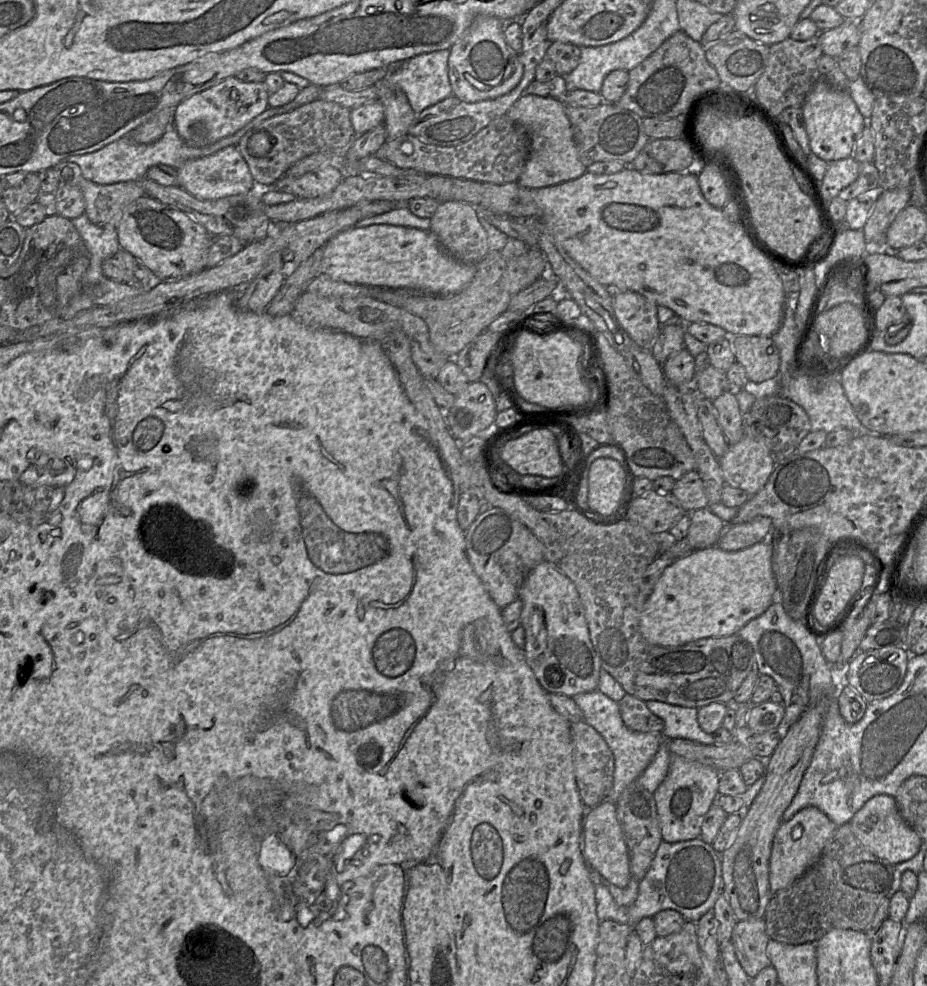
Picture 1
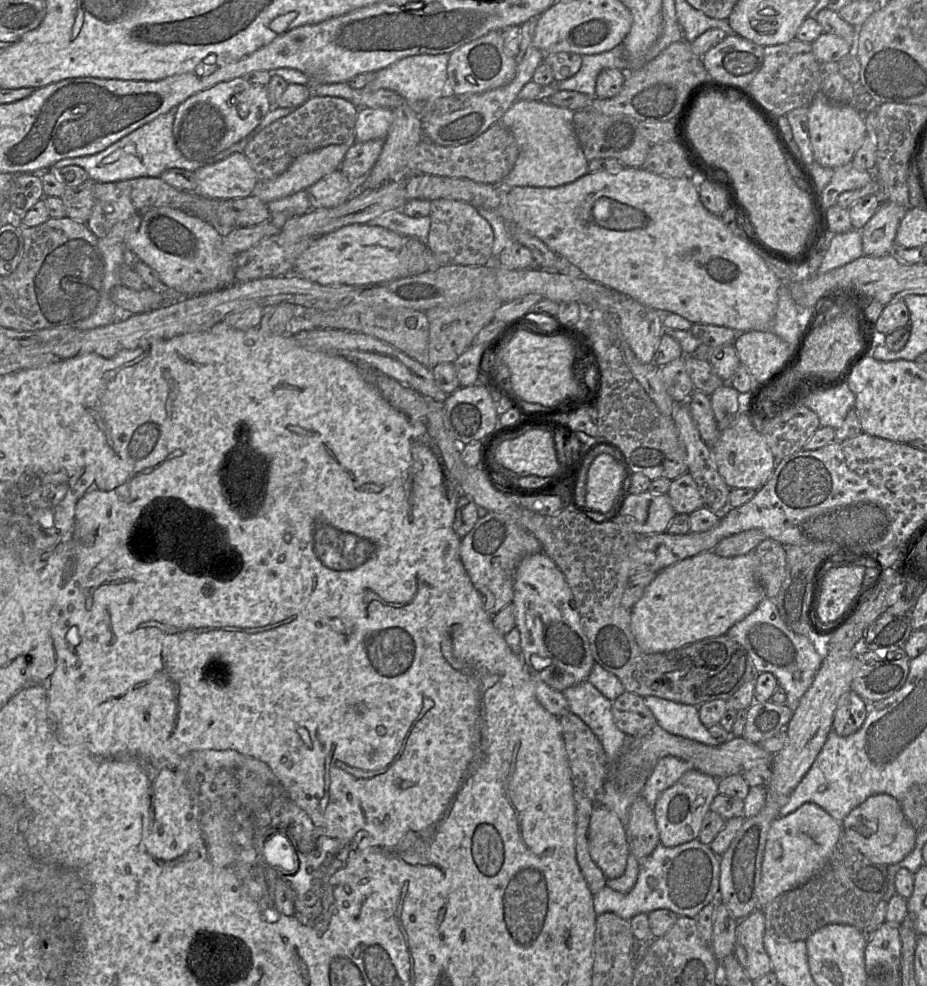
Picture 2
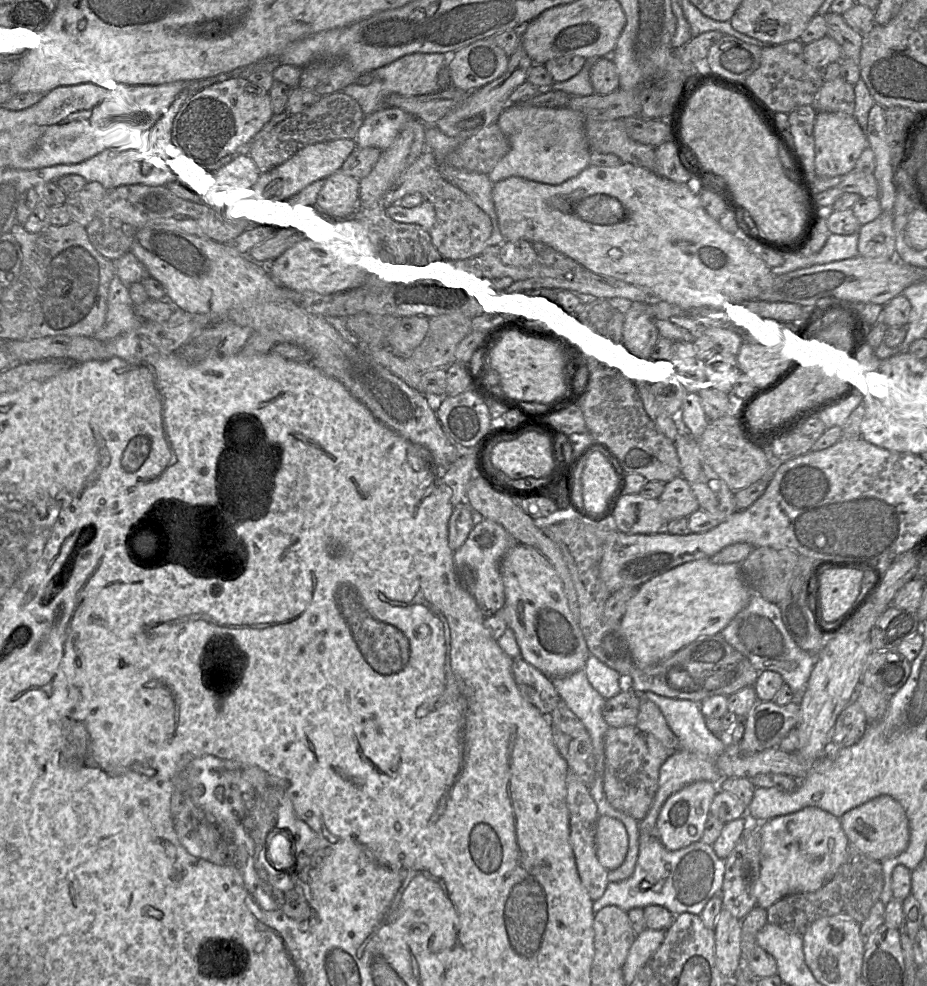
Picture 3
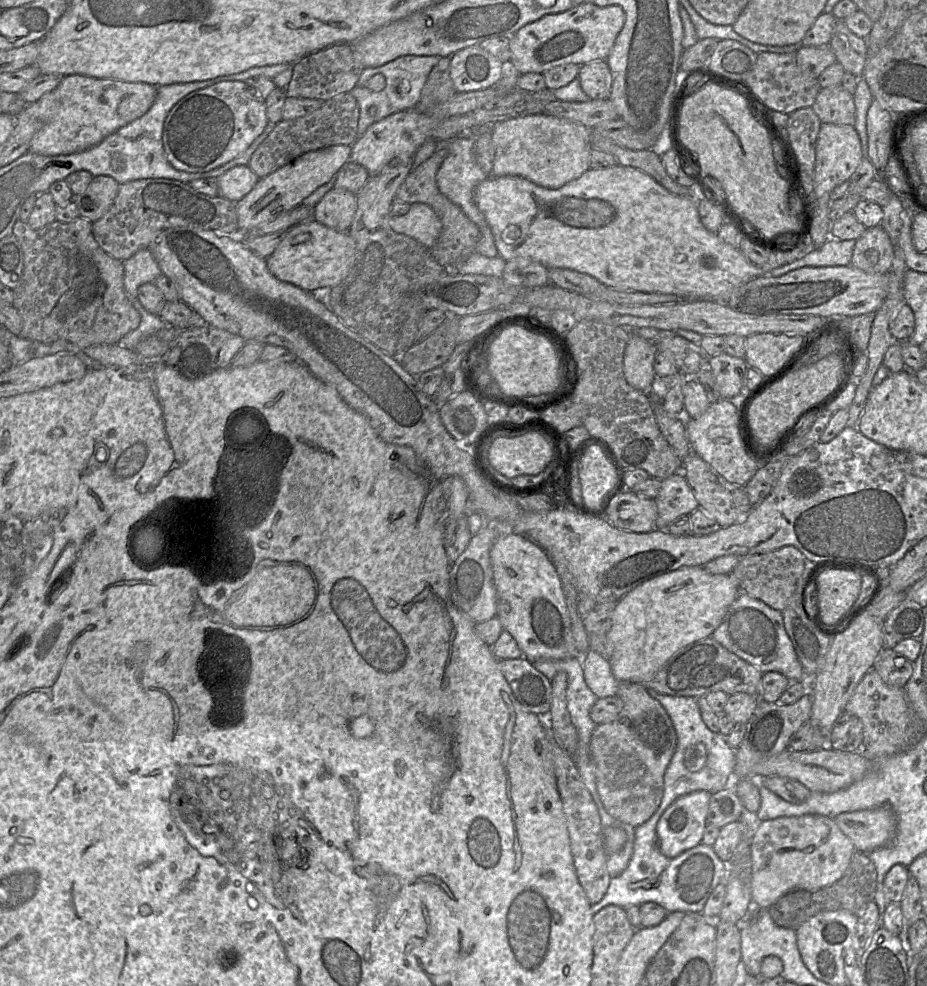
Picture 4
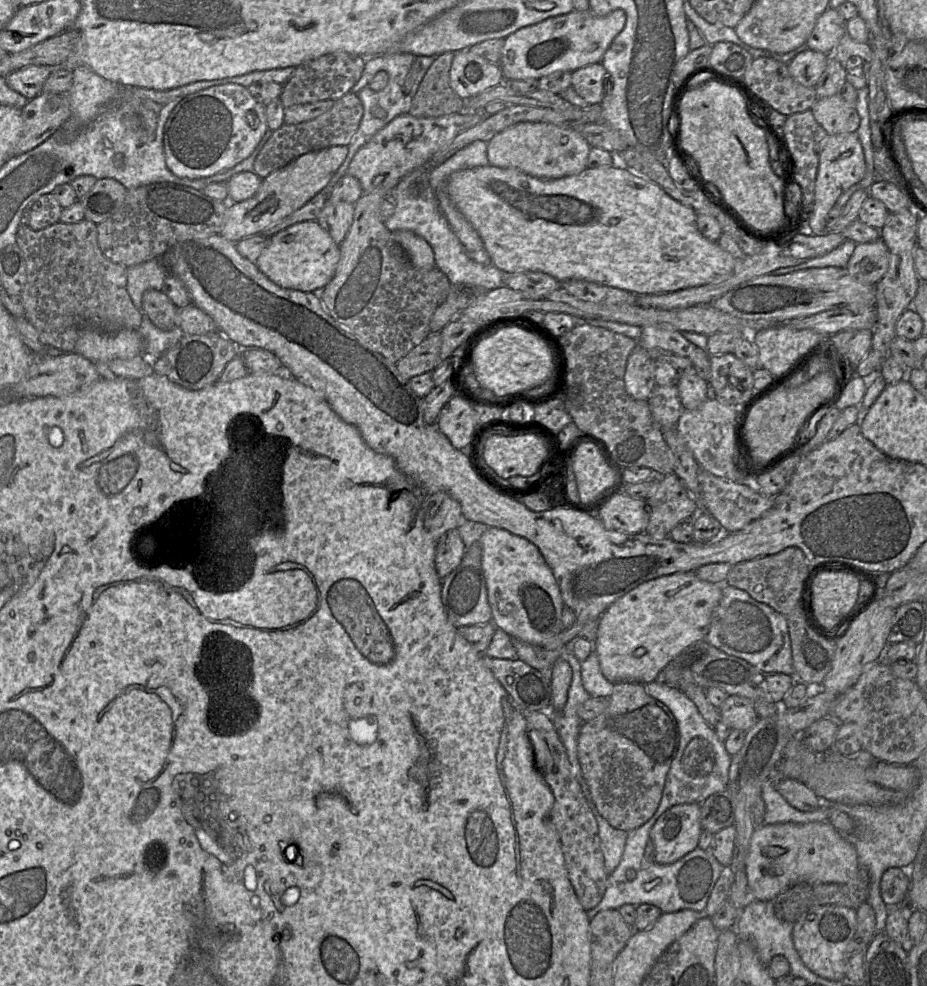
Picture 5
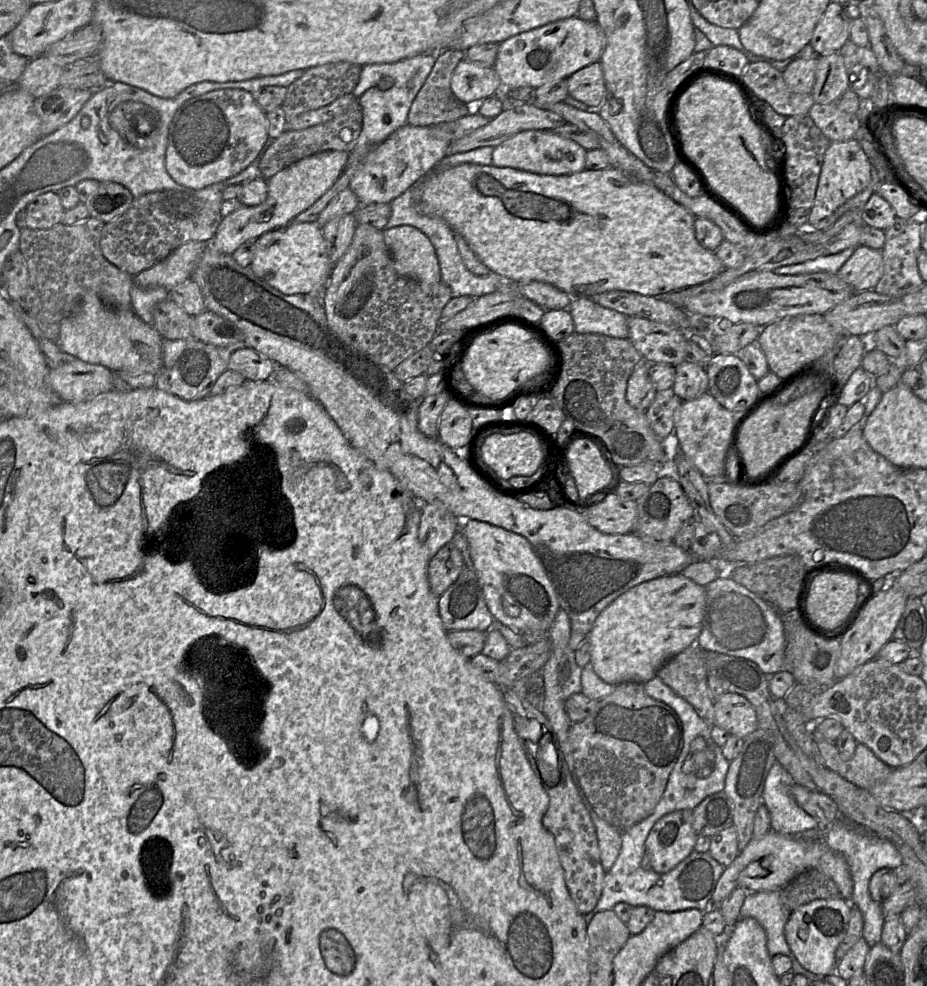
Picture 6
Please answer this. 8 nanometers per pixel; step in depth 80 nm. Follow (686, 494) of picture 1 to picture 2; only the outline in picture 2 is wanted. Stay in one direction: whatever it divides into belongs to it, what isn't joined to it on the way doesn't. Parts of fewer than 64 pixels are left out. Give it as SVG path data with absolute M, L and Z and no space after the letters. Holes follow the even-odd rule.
M686 472L671 482L667 493L676 514L688 514L704 506L697 484Z

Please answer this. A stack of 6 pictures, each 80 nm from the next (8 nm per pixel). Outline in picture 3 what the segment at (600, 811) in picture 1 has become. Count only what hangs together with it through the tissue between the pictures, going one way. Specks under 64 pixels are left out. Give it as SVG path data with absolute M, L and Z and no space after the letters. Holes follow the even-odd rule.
M600 815L595 834L596 855L606 870L617 869L625 860L628 835L623 823L615 818Z

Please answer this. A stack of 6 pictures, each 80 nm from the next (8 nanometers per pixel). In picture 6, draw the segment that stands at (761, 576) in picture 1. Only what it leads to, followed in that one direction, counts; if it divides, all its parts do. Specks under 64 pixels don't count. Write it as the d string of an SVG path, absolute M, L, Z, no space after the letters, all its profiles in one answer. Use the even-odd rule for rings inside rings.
M681 573L636 585L611 602L588 635L590 663L605 683L645 683L671 658L696 644L706 605L706 590Z

